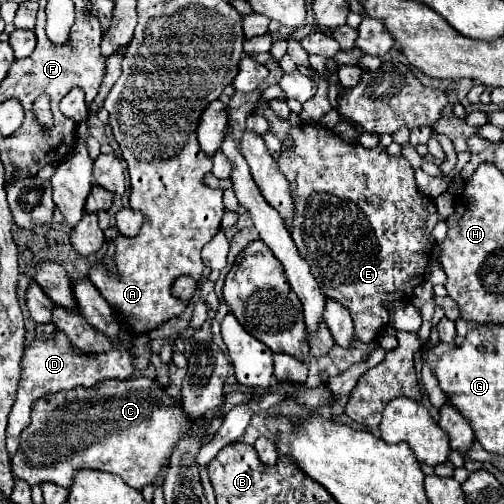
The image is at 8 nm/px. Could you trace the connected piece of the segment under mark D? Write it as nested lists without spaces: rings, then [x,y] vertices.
[[[56,330],[56,334],[50,340],[38,340],[34,338],[30,344],[24,346],[24,356],[22,356],[22,364],[20,364],[20,382],[18,382],[18,392],[16,392],[16,400],[12,406],[12,412],[8,416],[8,428],[6,428],[6,446],[8,446],[8,454],[14,456],[16,448],[18,448],[18,440],[20,440],[20,432],[30,424],[30,410],[32,404],[42,398],[44,394],[54,394],[54,392],[64,392],[64,390],[72,390],[76,386],[84,386],[90,388],[102,380],[108,378],[116,378],[116,380],[128,380],[134,374],[134,366],[132,366],[132,354],[124,348],[116,350],[112,348],[106,354],[94,354],[94,356],[86,356],[86,354],[76,354],[70,340],[66,338],[64,332]]]

